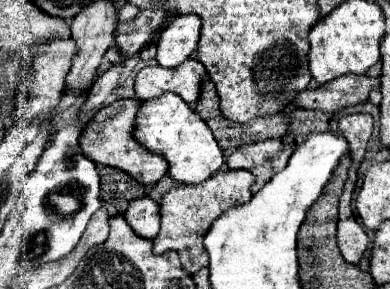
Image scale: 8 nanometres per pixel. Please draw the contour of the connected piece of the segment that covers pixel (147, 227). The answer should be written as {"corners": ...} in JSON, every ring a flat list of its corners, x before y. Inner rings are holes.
{"corners":[[144,196,144,198,132,200,124,218,138,236,156,238,160,228,160,206,152,198]]}

